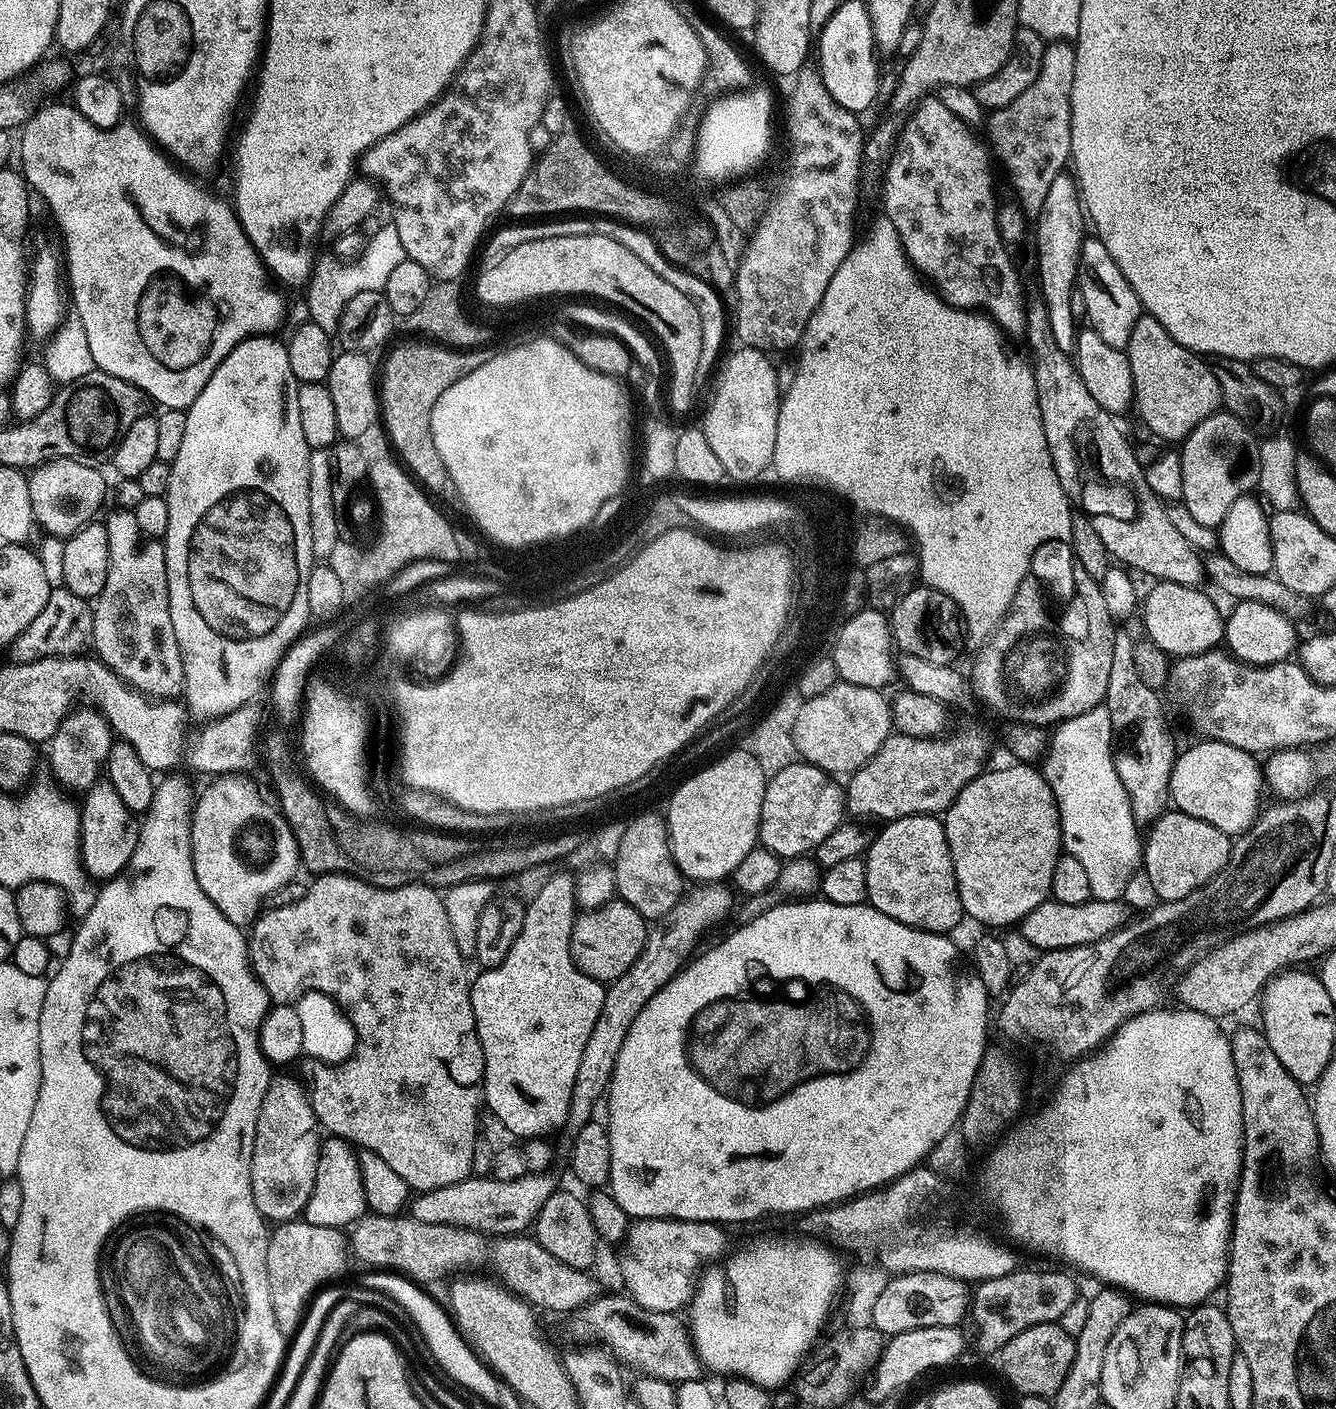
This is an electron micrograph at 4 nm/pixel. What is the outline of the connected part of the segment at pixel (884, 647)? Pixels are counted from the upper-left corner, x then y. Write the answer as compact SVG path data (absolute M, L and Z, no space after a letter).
M864 606L839 625L830 655L836 667L836 675L843 683L883 689L884 684L891 682L892 676L894 680L892 652L894 645L889 617L877 608Z

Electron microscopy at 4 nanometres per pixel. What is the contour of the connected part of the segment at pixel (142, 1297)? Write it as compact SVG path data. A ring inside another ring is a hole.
M143 1208L141 1212L130 1214L124 1219L123 1224L116 1229L115 1239L120 1239L120 1245L105 1243L100 1257L100 1288L104 1292L104 1301L108 1307L108 1313L112 1319L112 1325L116 1328L116 1333L124 1341L128 1355L136 1361L141 1369L146 1370L147 1375L154 1380L159 1380L165 1384L173 1386L188 1386L193 1382L200 1382L209 1375L208 1371L223 1358L228 1352L228 1347L233 1347L234 1337L238 1332L238 1312L232 1309L232 1296L228 1291L233 1291L234 1284L228 1281L230 1276L230 1261L228 1252L222 1246L222 1242L209 1238L196 1225L190 1223L180 1212L172 1208Z

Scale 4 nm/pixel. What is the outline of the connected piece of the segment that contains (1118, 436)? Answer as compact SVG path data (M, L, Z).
M1039 287L1025 289L1023 304L1024 334L1031 354L1039 413L1063 492L1073 505L1080 506L1081 513L1090 517L1098 538L1117 563L1148 571L1157 581L1199 585L1204 578L1199 553L1180 536L1168 519L1163 501L1150 490L1144 467L1116 424L1117 419L1094 401L1069 353L1058 349Z

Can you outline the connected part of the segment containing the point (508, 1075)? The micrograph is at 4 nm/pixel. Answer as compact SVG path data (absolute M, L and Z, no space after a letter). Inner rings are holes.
M560 872L552 876L532 896L532 901L527 901L524 917L522 918L522 930L518 930L518 938L514 938L514 946L510 946L510 954L497 968L485 968L479 974L480 977L471 981L472 986L472 1009L474 1010L474 1022L476 1033L482 1046L484 1055L484 1083L482 1085L482 1100L493 1112L494 1120L506 1126L507 1130L513 1132L516 1138L548 1138L560 1127L568 1124L570 1114L570 1102L574 1094L574 1078L578 1075L578 1066L582 1066L582 1050L586 1050L586 1042L590 1039L590 1030L594 1030L594 1022L598 1022L598 1014L602 1014L602 1002L604 1001L605 985L599 980L590 978L578 966L572 957L572 931L574 922L578 915L576 902L577 881L566 873Z

